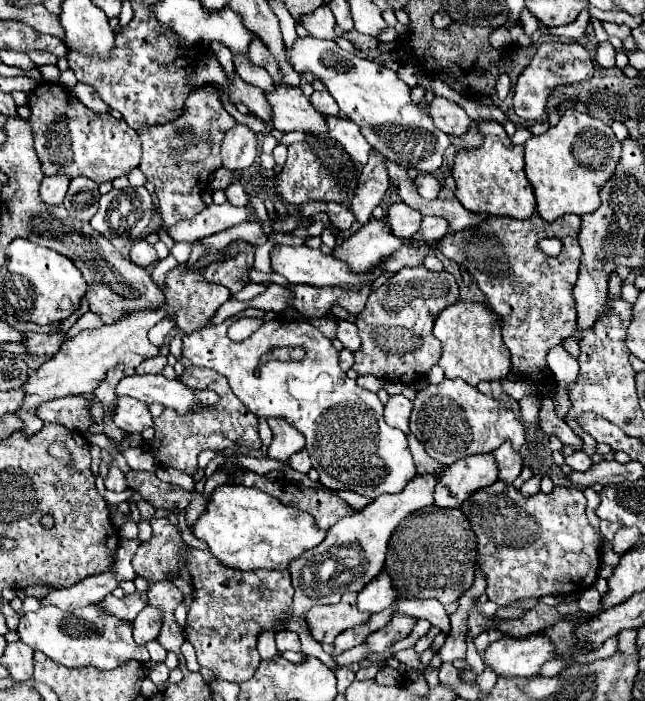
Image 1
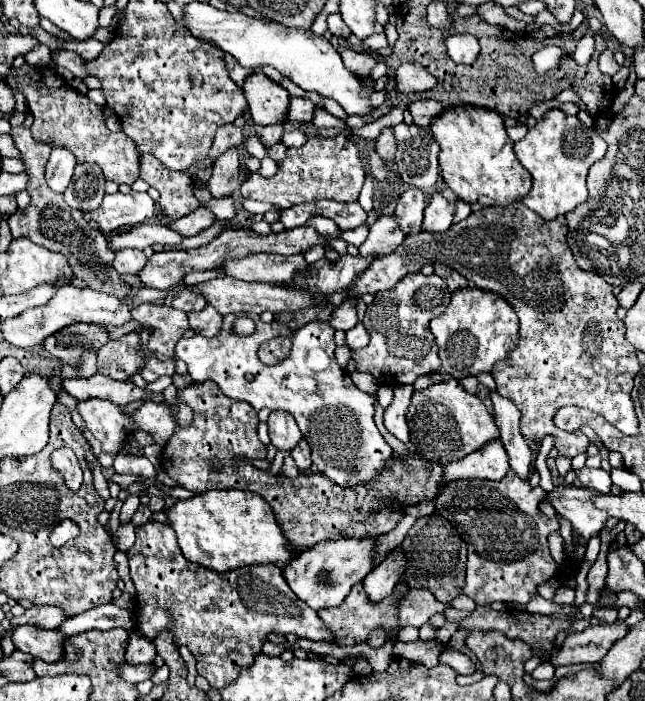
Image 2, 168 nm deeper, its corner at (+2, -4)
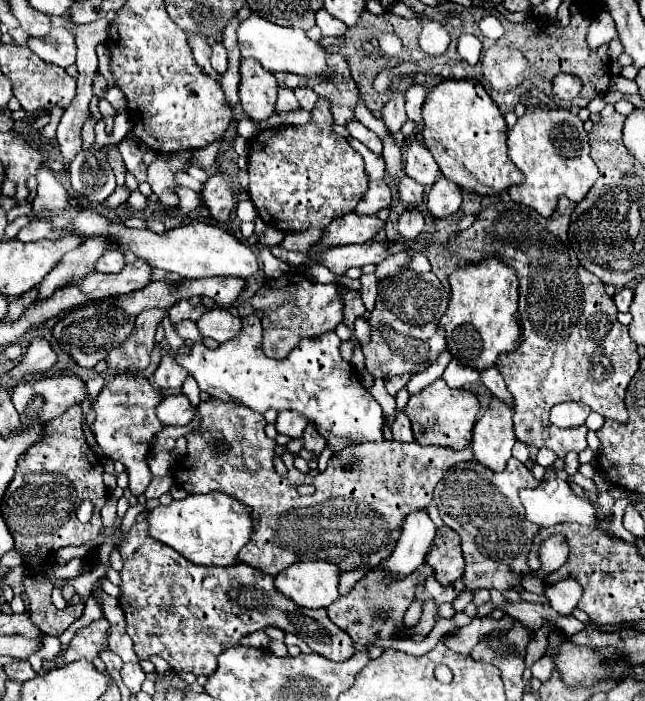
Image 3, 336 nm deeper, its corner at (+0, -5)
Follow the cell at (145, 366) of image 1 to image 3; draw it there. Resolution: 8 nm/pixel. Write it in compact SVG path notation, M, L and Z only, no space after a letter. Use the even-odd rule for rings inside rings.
M164 355L156 373L154 373L154 383L160 389L182 389L188 373L184 367L180 367L170 355Z

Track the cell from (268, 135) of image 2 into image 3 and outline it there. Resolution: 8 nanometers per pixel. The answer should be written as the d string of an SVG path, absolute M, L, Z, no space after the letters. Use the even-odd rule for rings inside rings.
M280 87L280 89L278 89L276 111L296 111L296 109L300 109L300 107L298 107L298 101L296 101L292 89L288 89L288 87Z

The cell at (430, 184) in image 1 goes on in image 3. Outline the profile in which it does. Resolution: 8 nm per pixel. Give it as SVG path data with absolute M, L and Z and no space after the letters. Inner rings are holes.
M418 209L404 211L398 219L398 229L400 229L400 235L404 239L416 241L418 235L424 231L424 215Z

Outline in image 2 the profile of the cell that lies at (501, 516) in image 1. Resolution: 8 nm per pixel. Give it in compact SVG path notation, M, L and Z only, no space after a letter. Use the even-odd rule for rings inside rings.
M512 470L498 482L492 480L458 480L442 486L436 496L436 510L460 532L468 544L468 570L464 594L470 596L476 604L488 606L492 602L520 602L528 604L538 596L538 586L550 580L570 580L574 576L574 562L570 562L568 552L564 550L564 560L556 562L548 548L548 536L558 530L558 524L546 518L538 504L544 500L540 486L532 488L528 480L520 480Z

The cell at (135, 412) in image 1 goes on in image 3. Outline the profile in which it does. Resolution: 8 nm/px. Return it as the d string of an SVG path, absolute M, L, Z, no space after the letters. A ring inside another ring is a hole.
M184 393L166 397L156 409L156 415L164 425L188 425L194 419L194 413L196 409Z

